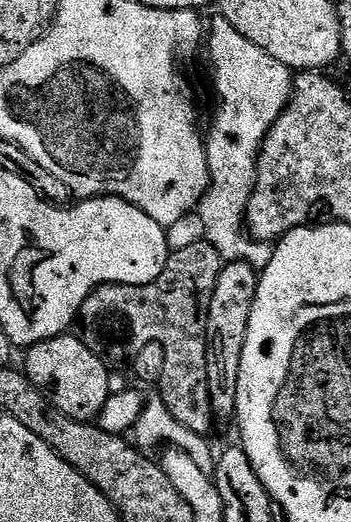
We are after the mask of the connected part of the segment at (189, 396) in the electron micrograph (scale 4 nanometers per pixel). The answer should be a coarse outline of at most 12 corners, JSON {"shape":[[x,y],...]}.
{"shape":[[172,252],[145,285],[99,285],[78,320],[113,366],[157,341],[159,399],[208,436],[208,313],[221,255]]}

